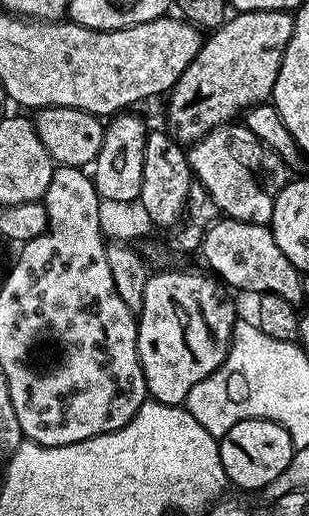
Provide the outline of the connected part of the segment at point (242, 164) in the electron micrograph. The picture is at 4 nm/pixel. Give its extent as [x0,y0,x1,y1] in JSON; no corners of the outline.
[187,126,275,226]

